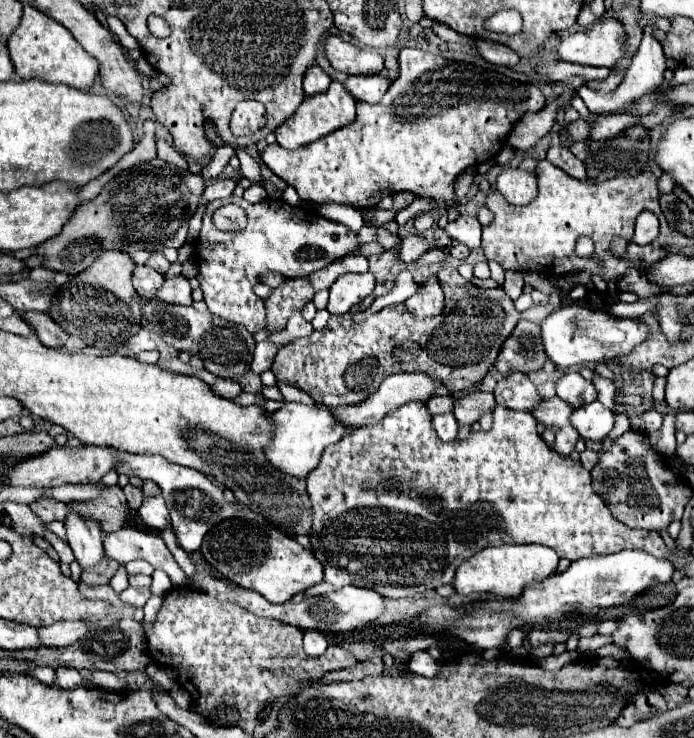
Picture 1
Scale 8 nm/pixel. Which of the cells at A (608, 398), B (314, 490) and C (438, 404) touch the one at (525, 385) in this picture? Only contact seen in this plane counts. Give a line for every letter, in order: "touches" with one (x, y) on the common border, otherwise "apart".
A: apart
B: touches (514, 409)
C: apart

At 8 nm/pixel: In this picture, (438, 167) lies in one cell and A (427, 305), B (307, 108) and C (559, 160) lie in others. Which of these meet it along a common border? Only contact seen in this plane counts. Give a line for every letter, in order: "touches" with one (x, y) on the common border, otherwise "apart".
A: apart
B: touches (320, 137)
C: apart

